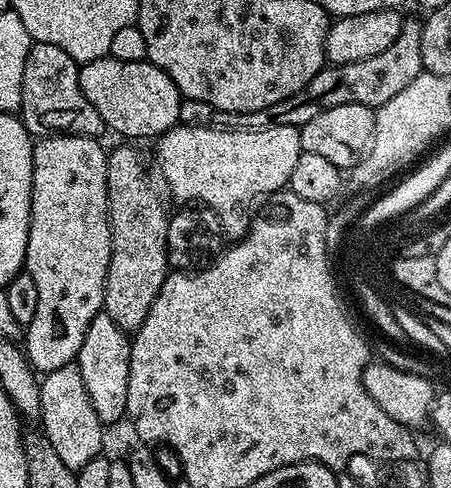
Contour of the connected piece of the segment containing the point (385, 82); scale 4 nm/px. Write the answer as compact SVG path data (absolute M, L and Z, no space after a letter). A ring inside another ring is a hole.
M404 19L401 34L397 34L397 42L393 42L393 46L388 46L386 50L381 50L381 54L373 54L373 58L361 58L361 62L325 66L307 83L305 88L297 90L297 94L273 106L265 106L265 110L226 112L209 106L209 102L180 99L179 124L206 128L240 128L241 130L265 130L273 126L300 128L305 122L309 122L313 109L342 104L360 104L373 109L380 108L400 90L405 90L405 86L409 86L409 82L413 82L413 78L417 78L425 70L421 62L422 29L422 19Z

